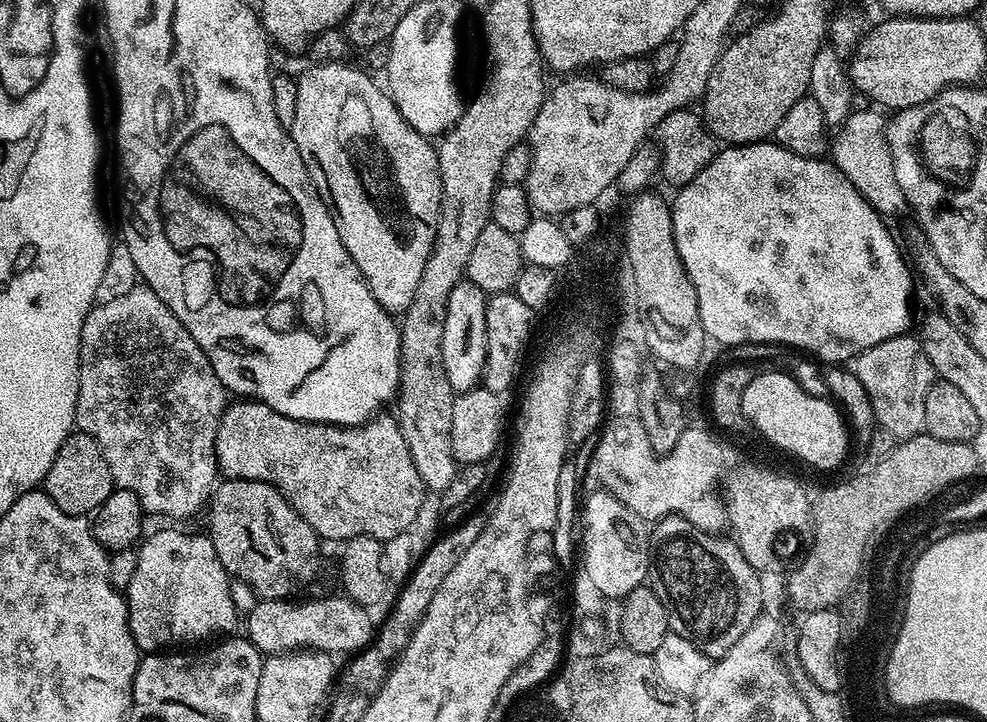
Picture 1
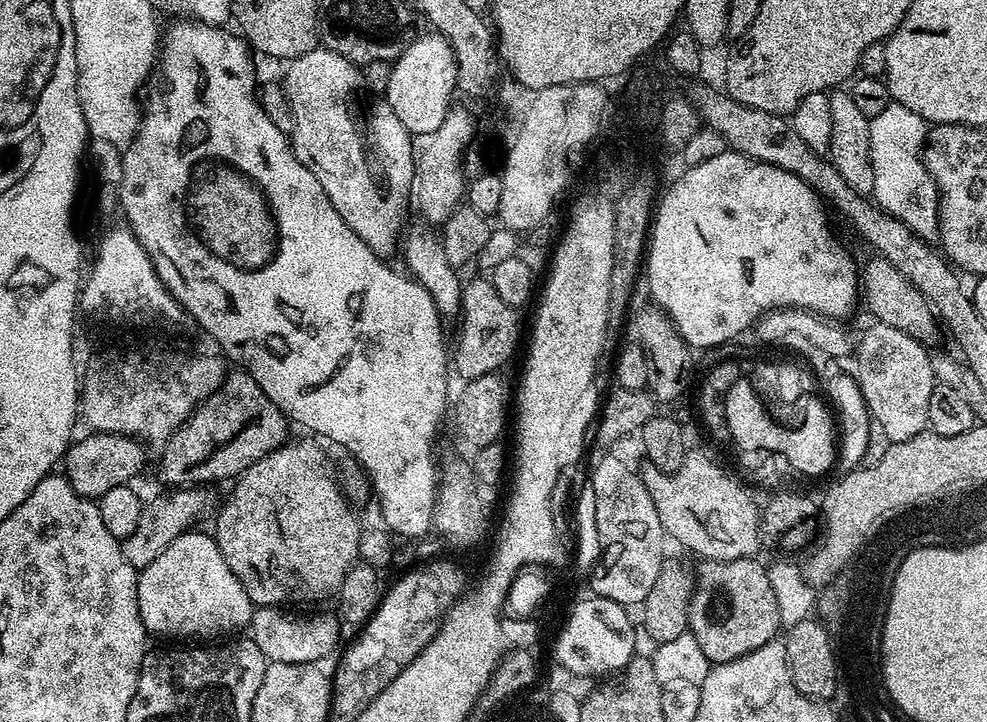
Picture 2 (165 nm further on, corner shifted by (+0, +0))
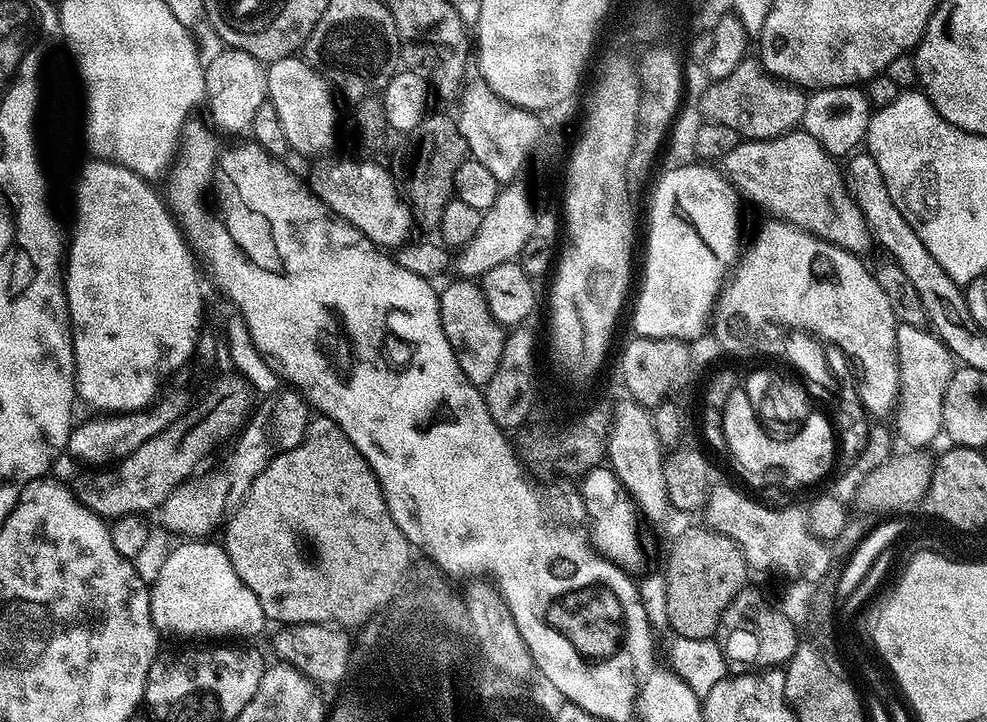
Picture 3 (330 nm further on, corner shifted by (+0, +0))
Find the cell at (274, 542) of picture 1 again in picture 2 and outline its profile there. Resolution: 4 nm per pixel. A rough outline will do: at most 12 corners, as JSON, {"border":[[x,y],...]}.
{"border":[[317,441],[256,460],[214,539],[253,605],[339,593],[362,526]]}

